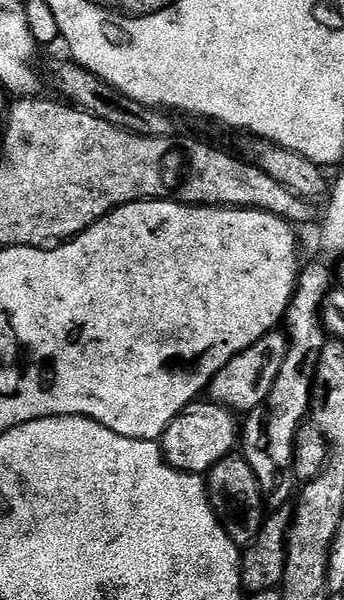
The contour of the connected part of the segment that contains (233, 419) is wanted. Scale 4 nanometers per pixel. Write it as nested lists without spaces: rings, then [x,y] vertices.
[[[213,402],[189,404],[183,412],[176,414],[164,430],[162,456],[176,470],[195,474],[209,473],[226,456],[231,455],[240,444],[240,420],[235,413]]]

